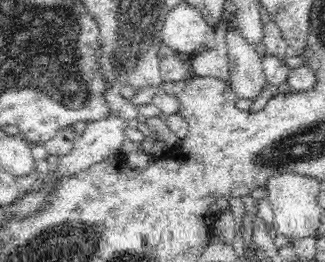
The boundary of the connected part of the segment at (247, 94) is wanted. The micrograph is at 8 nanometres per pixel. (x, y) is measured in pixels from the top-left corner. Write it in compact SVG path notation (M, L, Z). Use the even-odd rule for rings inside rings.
M231 19L228 22L225 41L229 56L229 86L237 99L257 100L267 84L262 66L262 54L257 53L240 33Z

